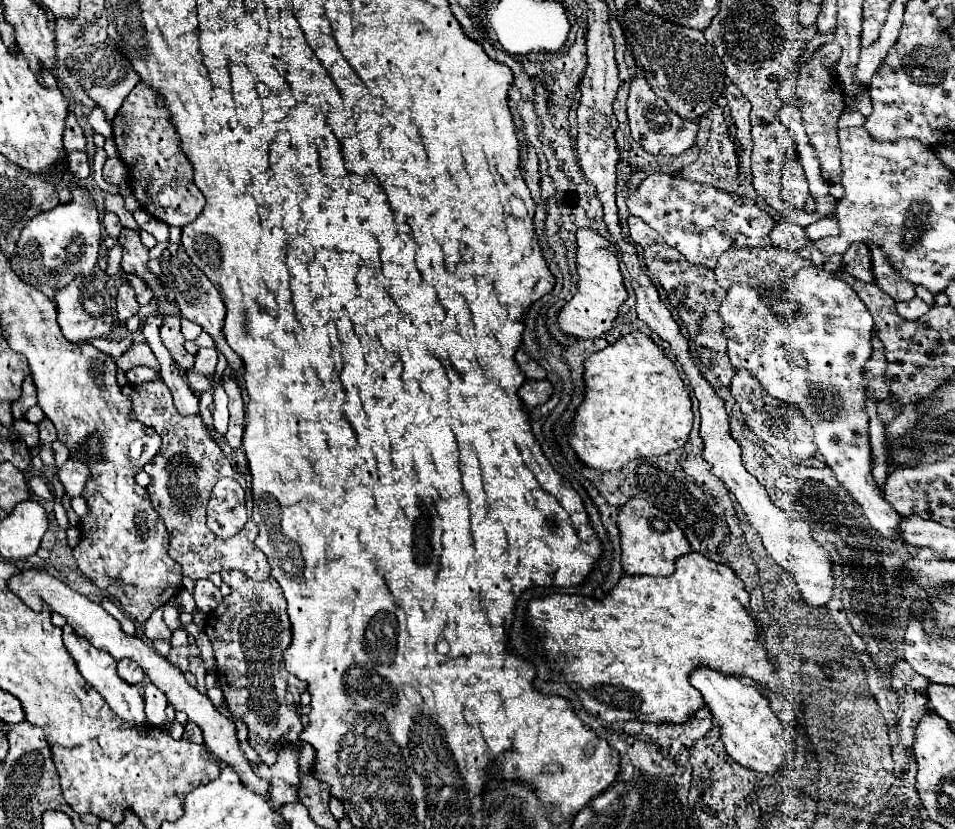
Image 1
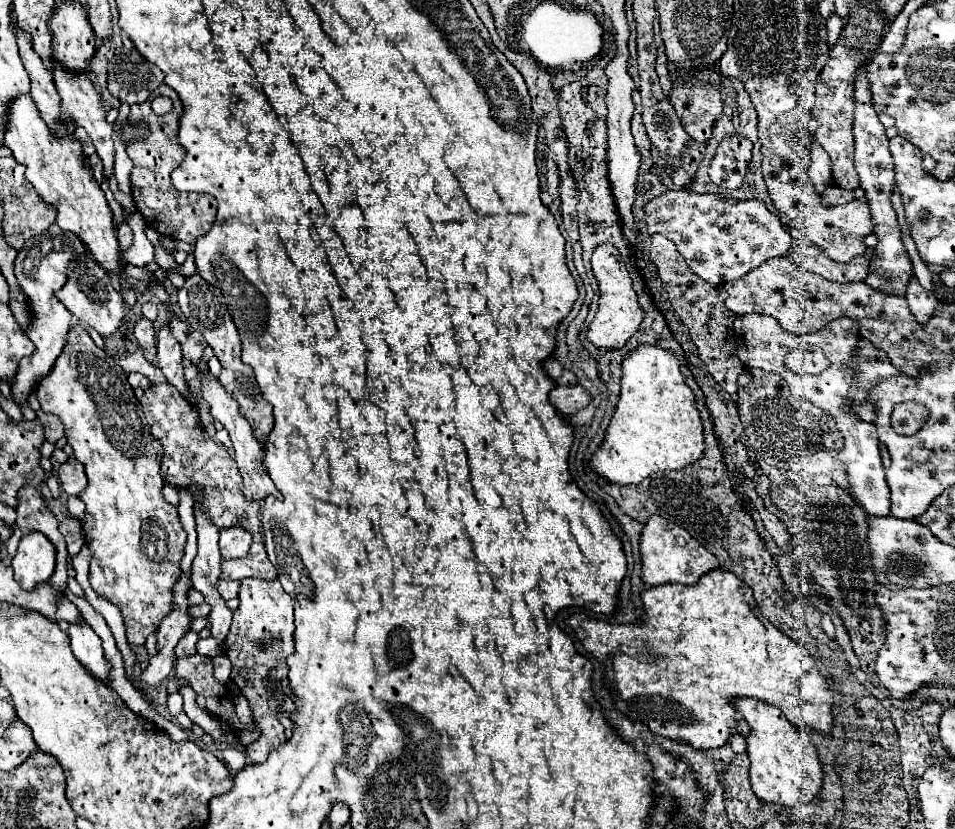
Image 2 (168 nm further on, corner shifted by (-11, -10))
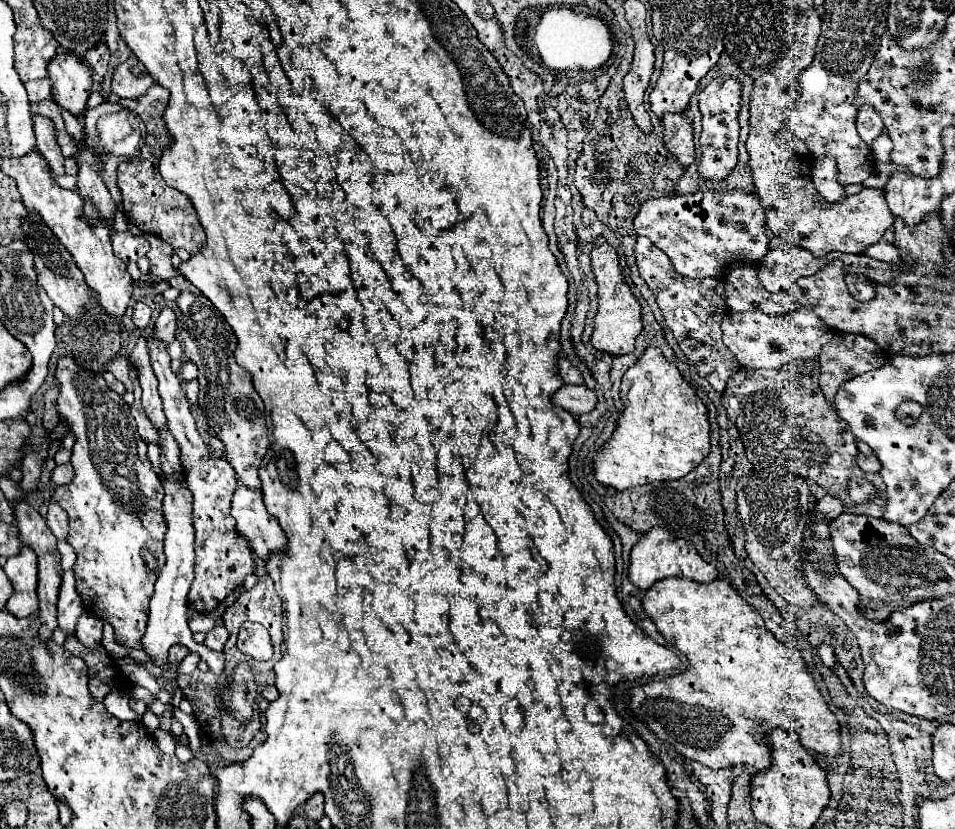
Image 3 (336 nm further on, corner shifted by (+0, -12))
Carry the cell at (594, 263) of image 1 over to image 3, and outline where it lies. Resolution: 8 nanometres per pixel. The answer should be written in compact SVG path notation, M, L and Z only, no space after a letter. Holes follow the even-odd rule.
M604 243L592 251L592 271L594 279L598 283L598 313L594 317L594 335L592 345L600 351L606 351L610 355L626 355L634 353L636 337L642 333L642 307L638 299L632 295L632 289L624 281L618 265L618 253L612 245Z

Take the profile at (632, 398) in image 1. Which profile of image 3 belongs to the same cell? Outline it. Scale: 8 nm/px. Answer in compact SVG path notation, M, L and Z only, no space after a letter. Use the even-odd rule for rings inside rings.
M650 347L626 371L626 375L622 379L620 397L624 401L624 411L618 419L618 427L616 427L612 439L606 443L606 447L598 453L596 463L594 463L594 475L602 485L624 491L624 489L638 487L638 485L648 485L648 483L654 483L654 481L682 479L692 469L696 469L704 461L704 457L710 453L708 409L698 399L694 387L684 381L678 367L664 359L660 349Z

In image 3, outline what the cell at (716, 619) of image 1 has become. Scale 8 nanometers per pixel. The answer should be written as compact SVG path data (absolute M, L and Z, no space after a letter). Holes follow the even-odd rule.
M682 577L660 579L646 591L642 605L666 641L676 645L690 663L688 671L680 675L632 689L630 707L634 717L646 723L646 727L662 741L670 741L684 757L700 761L712 769L752 765L756 771L766 771L770 767L770 749L764 745L764 735L776 727L796 733L800 743L814 753L826 757L840 755L840 725L814 685L806 661L796 653L796 667L788 667L790 647L766 629L764 619L732 589L728 581L714 579L710 583L696 583Z

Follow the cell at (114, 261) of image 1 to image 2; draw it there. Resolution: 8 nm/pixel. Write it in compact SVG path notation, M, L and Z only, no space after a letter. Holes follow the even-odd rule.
M135 211L131 217L129 217L129 227L133 229L133 245L121 253L123 261L129 263L129 265L135 265L135 267L145 267L147 263L153 261L153 245L149 243L149 239L145 237L145 219L141 219L139 211Z

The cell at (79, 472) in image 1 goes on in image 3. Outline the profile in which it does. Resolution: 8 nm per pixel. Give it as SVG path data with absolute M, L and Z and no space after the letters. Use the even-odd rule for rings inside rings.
M66 463L66 465L56 465L56 469L54 469L54 473L52 473L52 481L54 481L56 485L68 485L68 483L72 481L72 477L74 477L74 469L72 469L70 463Z

